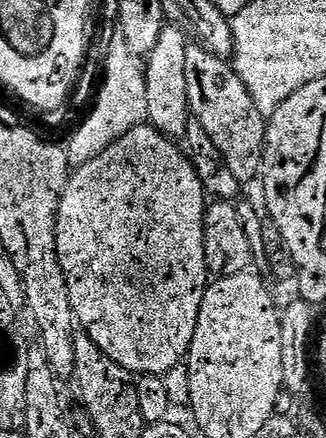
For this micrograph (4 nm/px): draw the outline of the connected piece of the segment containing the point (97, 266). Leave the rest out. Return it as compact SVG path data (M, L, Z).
M149 124L130 129L126 135L111 141L105 148L107 149L69 175L66 190L59 200L56 219L58 262L64 271L70 294L70 306L76 316L76 323L96 343L98 350L102 350L102 354L110 354L110 358L114 358L114 362L118 362L118 366L122 366L127 372L139 374L141 377L163 377L172 368L183 365L186 360L184 355L192 352L192 339L198 326L198 314L202 310L202 298L210 283L210 275L208 276L210 251L204 245L208 195L191 162L191 157L175 141Z

